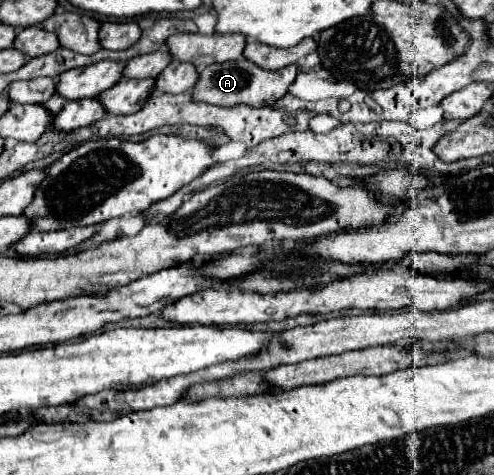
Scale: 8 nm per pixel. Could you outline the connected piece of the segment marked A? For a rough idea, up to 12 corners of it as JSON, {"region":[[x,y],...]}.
{"region":[[247,59],[199,71],[193,99],[273,105],[297,65],[265,71]]}

